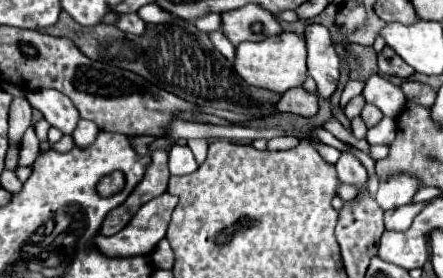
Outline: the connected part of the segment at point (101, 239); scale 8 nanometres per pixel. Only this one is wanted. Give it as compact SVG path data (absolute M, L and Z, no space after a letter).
M162 193L158 195L156 199L148 201L134 217L132 221L116 235L112 237L104 237L104 235L98 235L94 239L96 247L104 253L104 255L120 255L120 257L128 257L128 255L148 255L166 235L166 229L168 229L168 223L170 223L170 215L174 211L174 207L178 205L178 197L176 195L170 195L170 193Z

